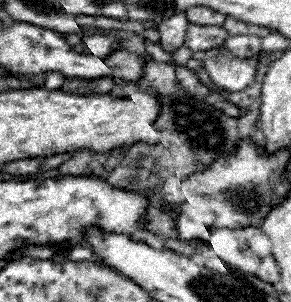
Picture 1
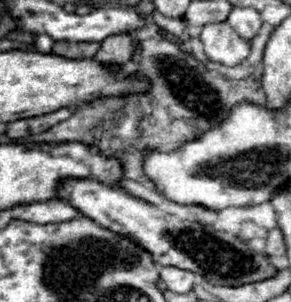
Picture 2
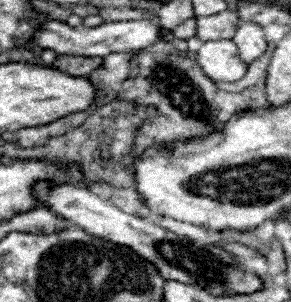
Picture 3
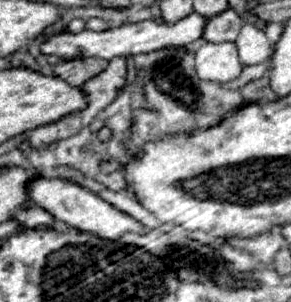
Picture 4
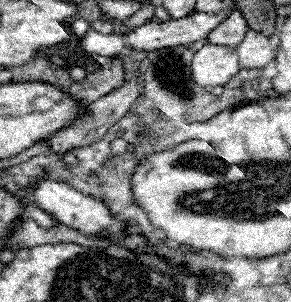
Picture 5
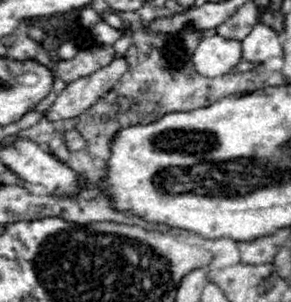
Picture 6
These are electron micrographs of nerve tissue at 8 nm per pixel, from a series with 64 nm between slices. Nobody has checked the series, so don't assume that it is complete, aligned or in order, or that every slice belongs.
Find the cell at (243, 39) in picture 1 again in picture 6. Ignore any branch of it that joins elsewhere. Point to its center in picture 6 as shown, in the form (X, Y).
(263, 43)

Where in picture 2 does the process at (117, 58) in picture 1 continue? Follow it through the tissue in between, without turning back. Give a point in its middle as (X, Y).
(118, 50)

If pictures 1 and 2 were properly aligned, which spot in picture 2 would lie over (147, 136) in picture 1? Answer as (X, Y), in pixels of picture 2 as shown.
(139, 95)

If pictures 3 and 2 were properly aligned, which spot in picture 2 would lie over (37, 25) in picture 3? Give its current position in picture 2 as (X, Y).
(33, 12)

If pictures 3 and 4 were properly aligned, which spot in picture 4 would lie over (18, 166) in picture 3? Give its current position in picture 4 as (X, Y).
(23, 172)

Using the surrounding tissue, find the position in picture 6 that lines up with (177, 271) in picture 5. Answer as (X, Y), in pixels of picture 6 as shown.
(162, 248)

